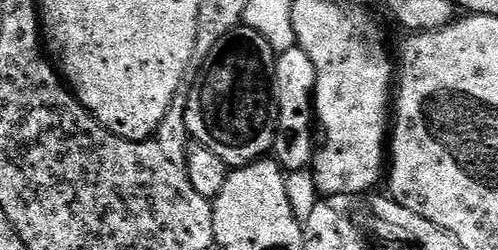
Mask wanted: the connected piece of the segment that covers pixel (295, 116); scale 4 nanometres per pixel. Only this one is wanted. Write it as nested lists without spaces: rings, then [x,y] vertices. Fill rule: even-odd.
[[[300,46],[290,48],[286,52],[277,54],[274,72],[272,73],[272,98],[276,102],[276,139],[271,153],[275,161],[280,163],[285,172],[293,170],[308,170],[314,162],[312,150],[312,122],[314,126],[314,103],[316,100],[316,73],[310,56]]]

